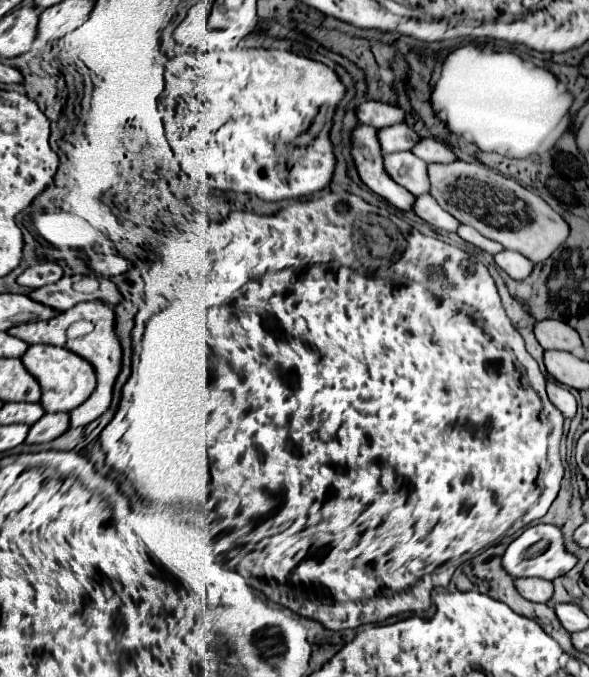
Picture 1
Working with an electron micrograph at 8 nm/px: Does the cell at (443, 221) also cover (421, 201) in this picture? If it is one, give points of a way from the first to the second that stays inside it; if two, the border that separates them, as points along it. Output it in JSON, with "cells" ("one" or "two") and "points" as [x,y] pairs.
{"cells":"one","points":[[434,209]]}

